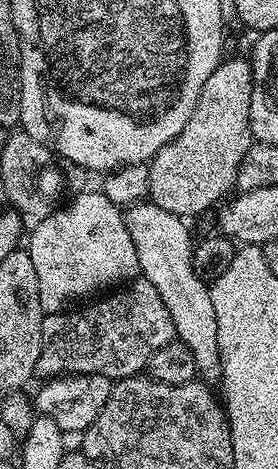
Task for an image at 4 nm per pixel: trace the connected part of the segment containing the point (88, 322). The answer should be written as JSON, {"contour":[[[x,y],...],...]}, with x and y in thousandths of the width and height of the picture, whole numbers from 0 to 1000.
{"contour":[[[493,591],[460,608],[349,640],[353,646],[335,646],[324,655],[281,652],[263,661],[165,670],[151,678],[147,742],[129,787],[129,797],[147,800],[151,810],[201,808],[212,800],[367,800],[417,812],[504,800],[532,785],[558,744],[586,744],[586,736],[626,729],[615,667],[601,667],[586,633],[572,633],[572,623],[558,618],[558,608],[543,608],[543,599]]]}

